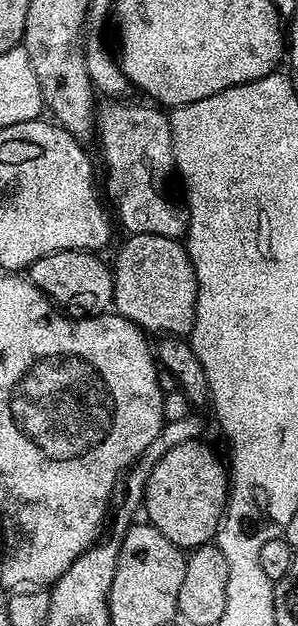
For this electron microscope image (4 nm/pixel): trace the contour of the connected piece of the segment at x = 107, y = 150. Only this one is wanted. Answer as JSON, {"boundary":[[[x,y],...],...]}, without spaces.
{"boundary":[[[110,100],[106,107],[96,114],[96,142],[102,145],[102,158],[106,161],[106,190],[118,209],[118,218],[127,235],[151,234],[181,239],[186,232],[188,214],[174,198],[170,198],[170,182],[166,177],[175,173],[174,146],[170,120],[165,109],[154,104],[137,106],[136,103]]]}

